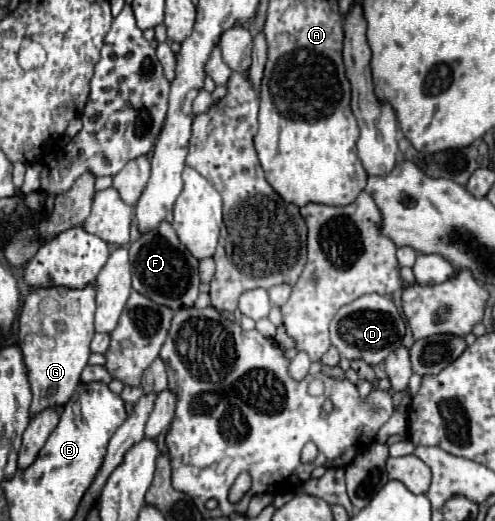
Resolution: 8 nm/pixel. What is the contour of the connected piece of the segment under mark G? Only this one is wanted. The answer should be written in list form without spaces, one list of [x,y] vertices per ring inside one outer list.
[[[87,284],[85,288],[37,286],[29,288],[23,298],[19,314],[19,346],[29,368],[29,384],[33,392],[31,414],[39,414],[39,410],[47,406],[63,406],[75,392],[91,354],[89,344],[95,334],[95,298],[95,284]]]

